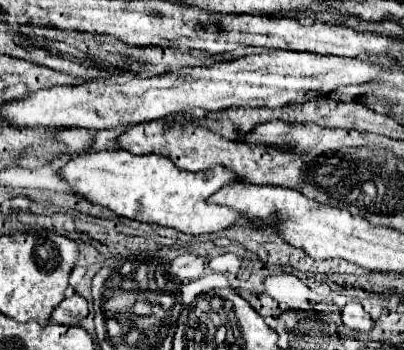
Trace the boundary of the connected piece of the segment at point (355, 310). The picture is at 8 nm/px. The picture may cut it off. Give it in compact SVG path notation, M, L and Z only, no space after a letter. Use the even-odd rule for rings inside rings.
M346 303L346 307L342 309L342 321L350 329L358 329L358 331L366 331L366 333L372 329L372 319L360 303Z

